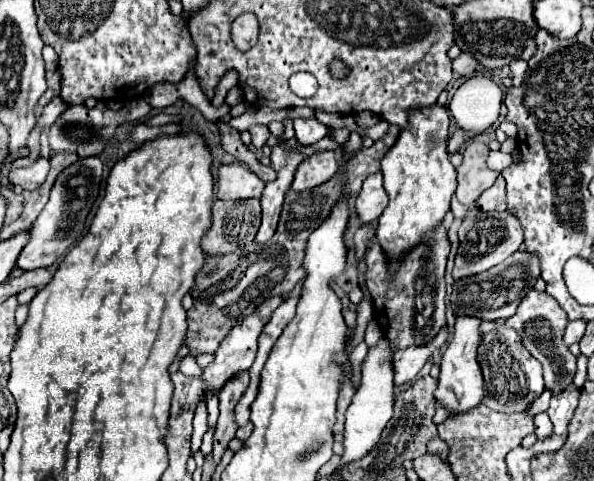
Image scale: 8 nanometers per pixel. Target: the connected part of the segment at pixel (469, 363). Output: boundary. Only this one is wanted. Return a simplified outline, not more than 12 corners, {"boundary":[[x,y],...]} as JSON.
{"boundary":[[458,315],[434,397],[450,413],[484,399],[480,319]]}

